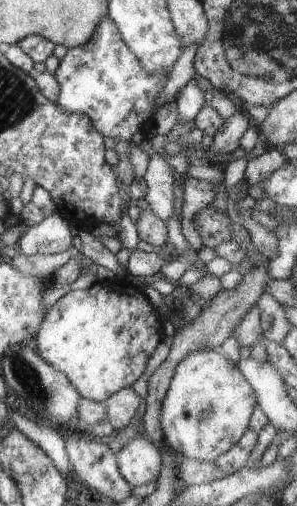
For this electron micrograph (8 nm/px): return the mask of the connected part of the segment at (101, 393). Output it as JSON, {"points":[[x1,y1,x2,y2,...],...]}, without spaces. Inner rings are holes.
{"points":[[97,280,91,287,71,290,57,300,45,314,31,344,45,362,69,378,80,397,99,402,107,401,112,394,137,382,162,339,161,316,142,287,131,280,122,284]]}

